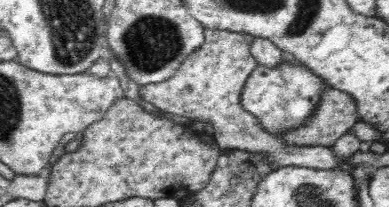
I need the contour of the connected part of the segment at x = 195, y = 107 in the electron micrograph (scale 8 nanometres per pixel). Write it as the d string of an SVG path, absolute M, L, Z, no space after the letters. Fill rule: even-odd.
M209 28L205 29L204 33L205 42L187 56L171 78L139 86L140 99L167 113L210 122L216 130L213 139L221 148L261 153L271 171L286 166L307 167L313 170L335 169L337 157L332 147L296 146L285 142L282 137L267 133L257 118L243 110L241 107L243 86L251 72L258 66L244 34L231 32L228 28Z

